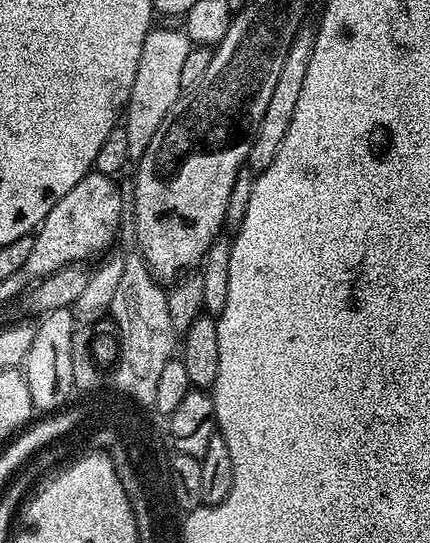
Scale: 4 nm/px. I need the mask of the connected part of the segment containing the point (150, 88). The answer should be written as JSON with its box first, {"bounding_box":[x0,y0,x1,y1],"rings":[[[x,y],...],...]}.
{"bounding_box":[124,26,192,160],"rings":[[[158,26],[148,31],[143,41],[134,87],[128,97],[128,105],[125,106],[124,129],[129,141],[129,159],[138,160],[145,154],[162,120],[169,114],[173,104],[179,101],[184,88],[181,84],[183,63],[191,49],[192,43],[183,29]]]}

